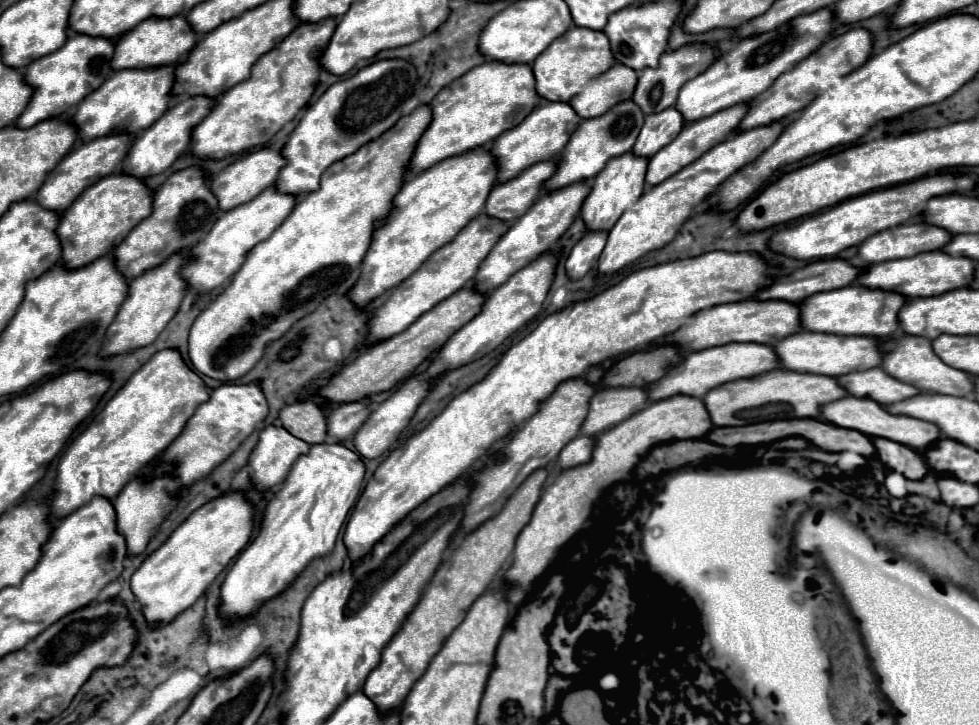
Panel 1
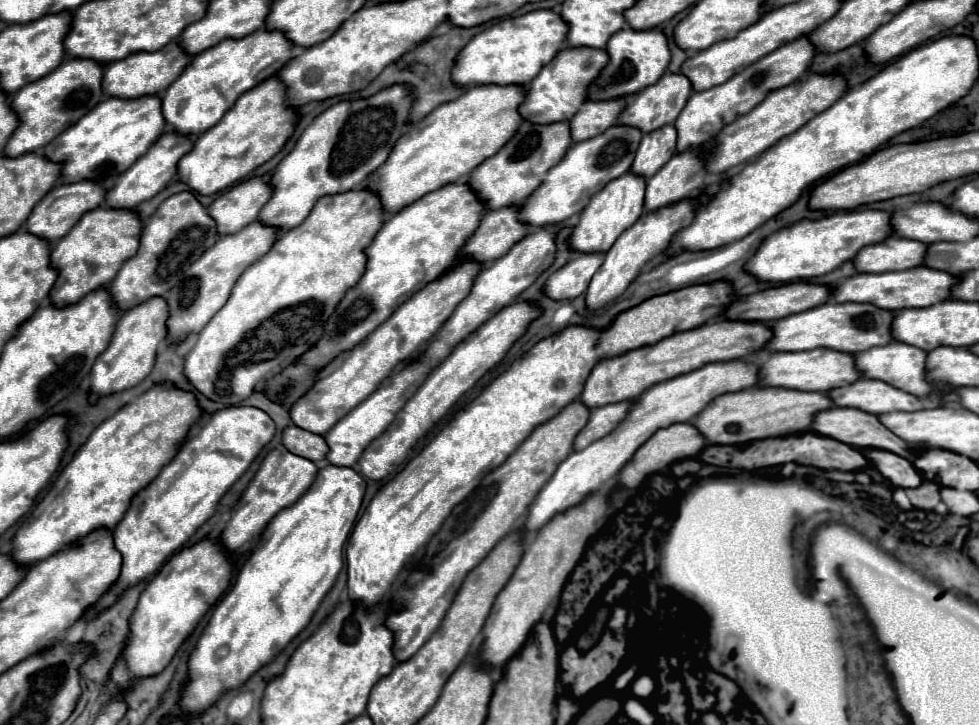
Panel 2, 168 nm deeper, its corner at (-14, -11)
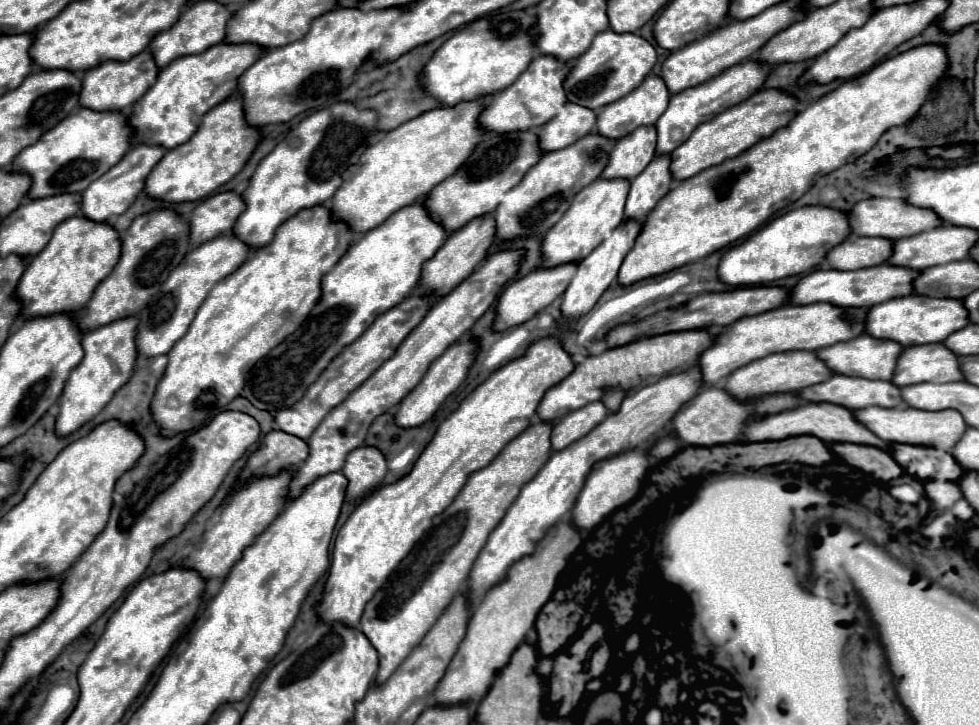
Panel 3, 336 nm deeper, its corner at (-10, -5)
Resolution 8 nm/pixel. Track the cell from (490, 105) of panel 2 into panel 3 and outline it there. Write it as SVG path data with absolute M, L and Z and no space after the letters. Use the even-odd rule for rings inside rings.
M465 101L463 105L455 105L455 109L439 107L385 133L385 137L379 143L365 149L359 163L345 169L343 183L331 199L331 207L329 207L331 221L337 221L337 223L341 221L349 225L349 229L355 233L367 233L373 227L381 225L391 213L423 199L435 185L439 185L439 181L455 173L455 169L459 169L459 165L467 161L467 153L471 153L471 149L475 149L475 145L479 143L483 135L479 133L479 129L475 129L475 113L479 113L479 109L483 109L479 101Z

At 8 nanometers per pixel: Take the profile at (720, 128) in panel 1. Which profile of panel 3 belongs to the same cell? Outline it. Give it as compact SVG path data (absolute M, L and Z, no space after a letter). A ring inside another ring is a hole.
M667 155L655 157L633 181L625 203L625 217L643 221L647 213L671 189L671 173L667 173Z

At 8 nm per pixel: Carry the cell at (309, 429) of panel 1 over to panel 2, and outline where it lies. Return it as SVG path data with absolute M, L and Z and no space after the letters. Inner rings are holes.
M289 425L283 431L283 445L291 453L303 455L305 459L311 459L311 461L321 461L329 453L329 445L327 445L325 437L311 433L311 431L305 431L297 425Z

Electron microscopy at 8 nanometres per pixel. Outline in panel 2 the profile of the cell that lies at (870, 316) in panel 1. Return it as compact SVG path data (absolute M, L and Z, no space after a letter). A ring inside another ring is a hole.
M825 303L813 307L811 311L803 311L799 315L783 317L771 323L773 339L767 345L771 351L807 351L817 347L827 347L845 353L861 353L877 345L889 345L893 341L891 325L895 313L883 311L871 303Z

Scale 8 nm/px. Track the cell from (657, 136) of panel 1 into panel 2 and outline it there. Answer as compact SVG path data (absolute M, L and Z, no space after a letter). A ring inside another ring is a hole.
M665 125L661 129L645 133L631 171L645 179L651 179L651 175L655 175L655 171L659 171L659 167L663 167L663 163L667 163L667 159L675 155L675 145L677 145L675 125Z

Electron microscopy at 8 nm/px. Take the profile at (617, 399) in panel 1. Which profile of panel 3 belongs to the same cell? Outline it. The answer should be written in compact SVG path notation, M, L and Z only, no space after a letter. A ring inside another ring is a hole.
M601 401L589 403L581 409L567 413L561 421L553 425L551 431L551 451L561 451L573 441L587 435L595 425L599 425L607 417L607 407Z

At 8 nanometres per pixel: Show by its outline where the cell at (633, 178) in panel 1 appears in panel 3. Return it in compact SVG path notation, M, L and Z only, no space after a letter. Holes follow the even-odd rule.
M597 179L591 185L583 187L575 195L567 213L543 237L543 243L541 243L543 263L541 265L543 267L557 267L563 263L577 263L583 257L587 257L587 253L591 253L591 249L595 249L595 245L599 245L599 241L603 241L603 237L611 229L615 229L615 225L625 221L623 201L627 199L627 185L629 185L629 181Z

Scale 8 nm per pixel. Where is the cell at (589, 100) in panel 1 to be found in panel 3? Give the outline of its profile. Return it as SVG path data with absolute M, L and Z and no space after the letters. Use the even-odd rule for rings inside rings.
M567 103L551 121L537 131L537 143L541 153L551 153L573 145L577 139L591 133L595 127L595 113L581 105Z

